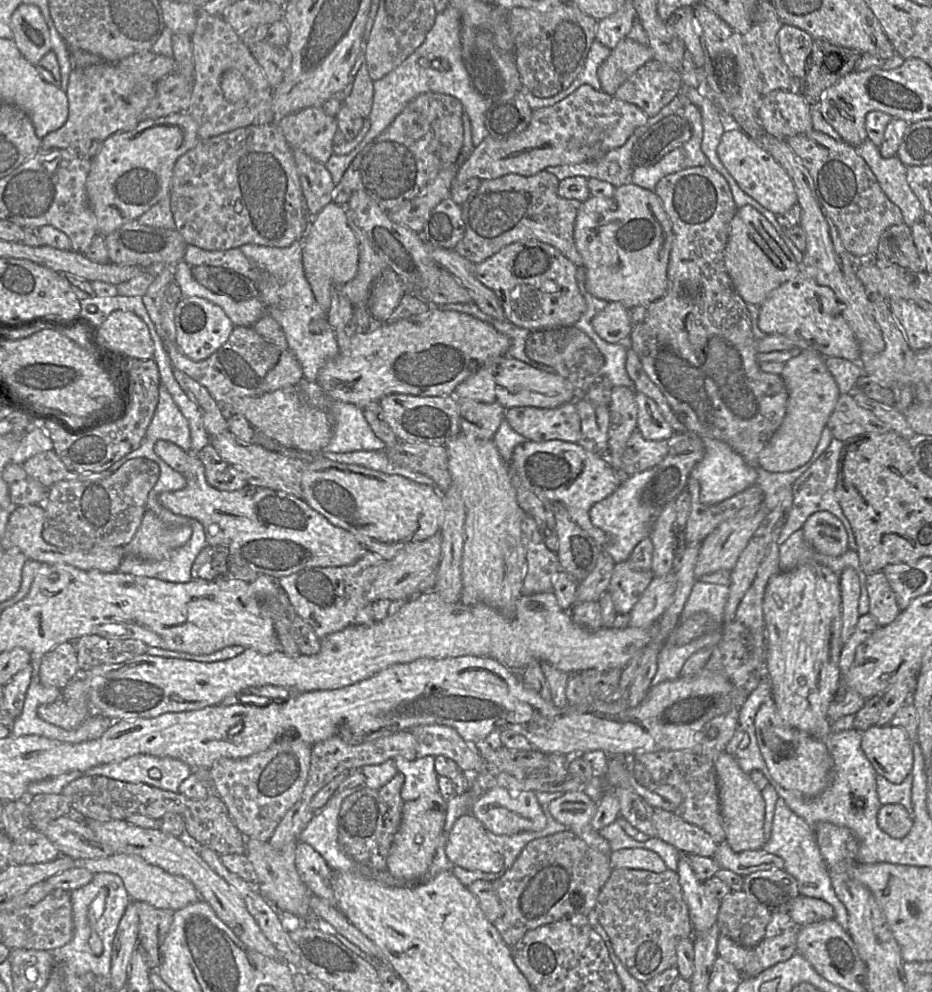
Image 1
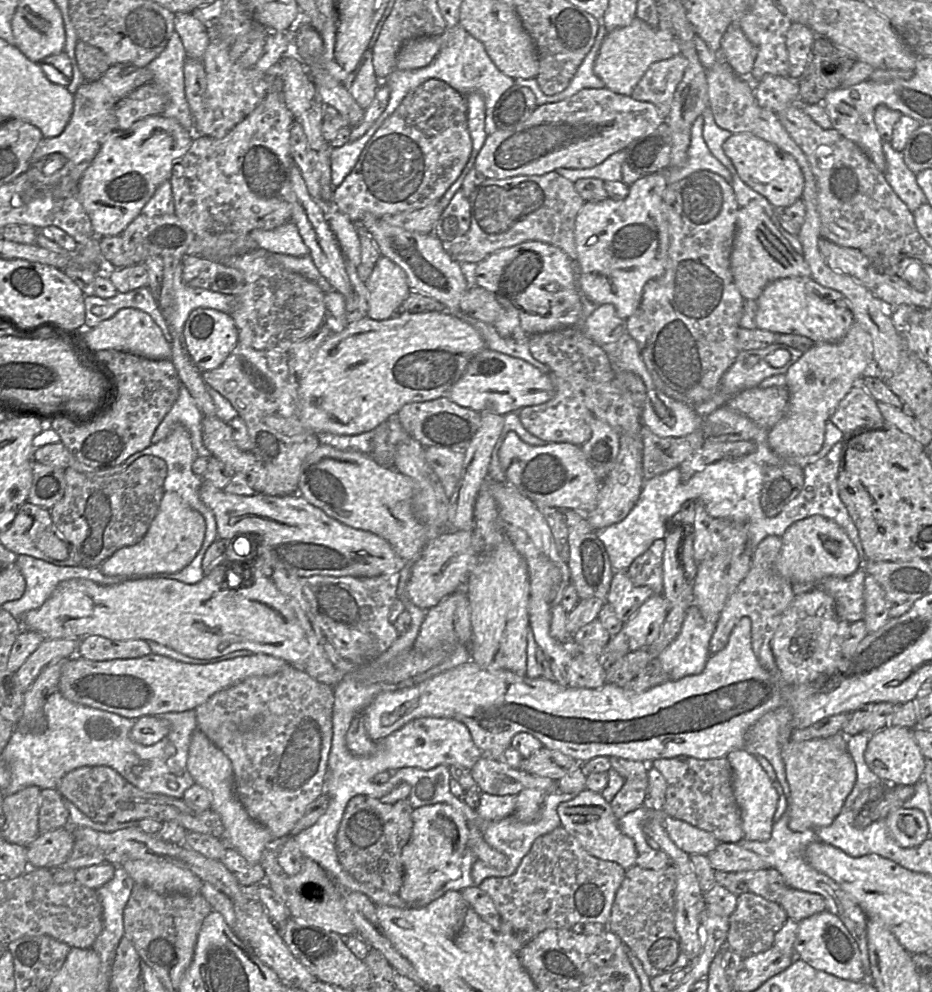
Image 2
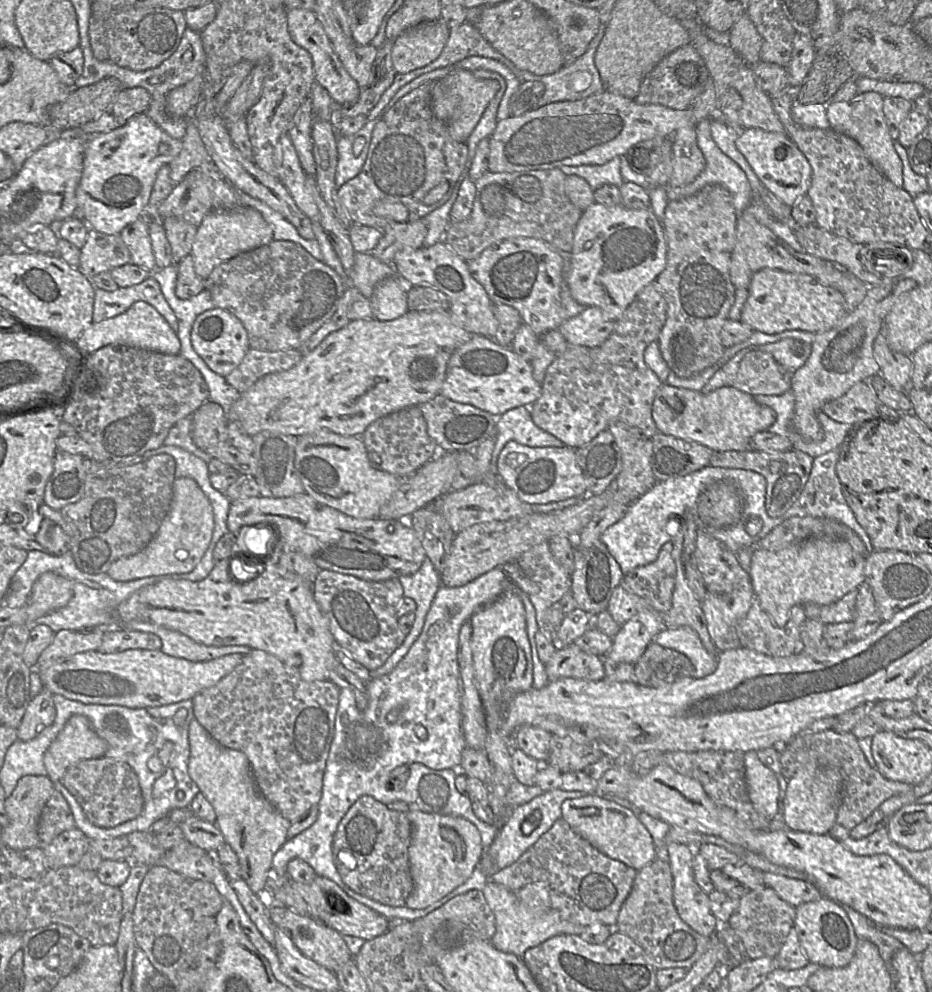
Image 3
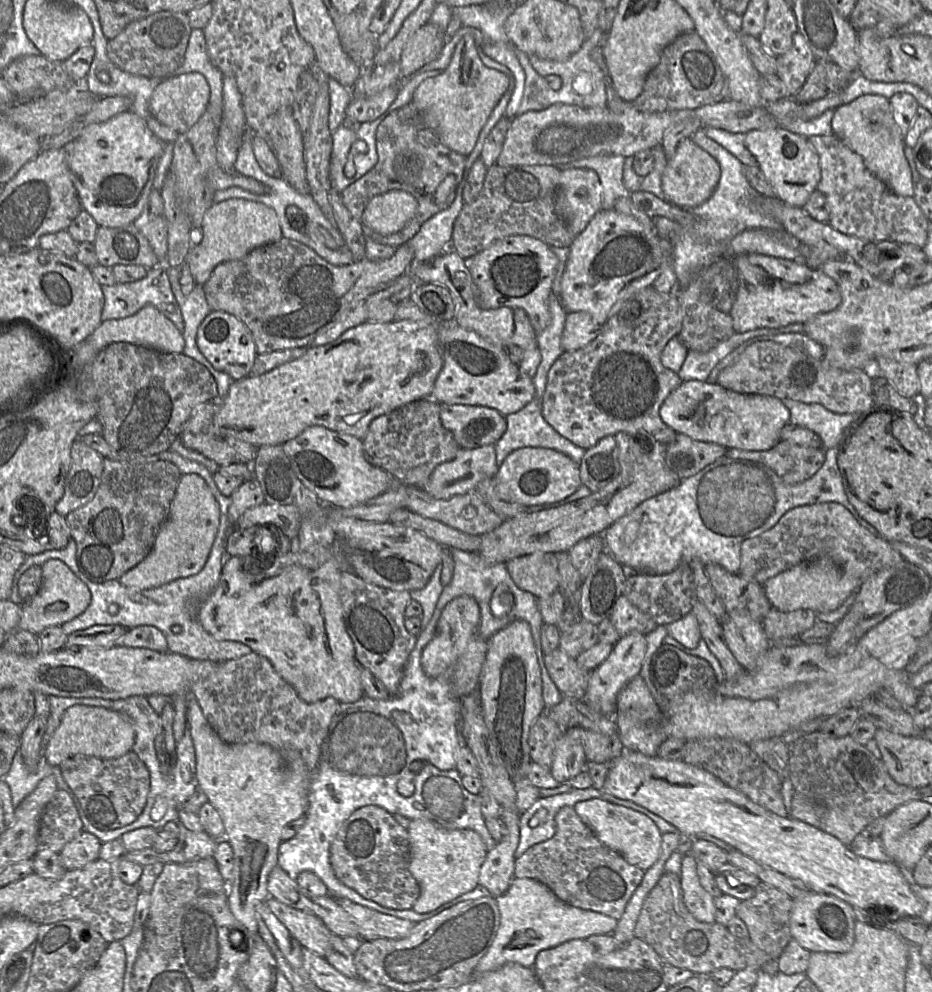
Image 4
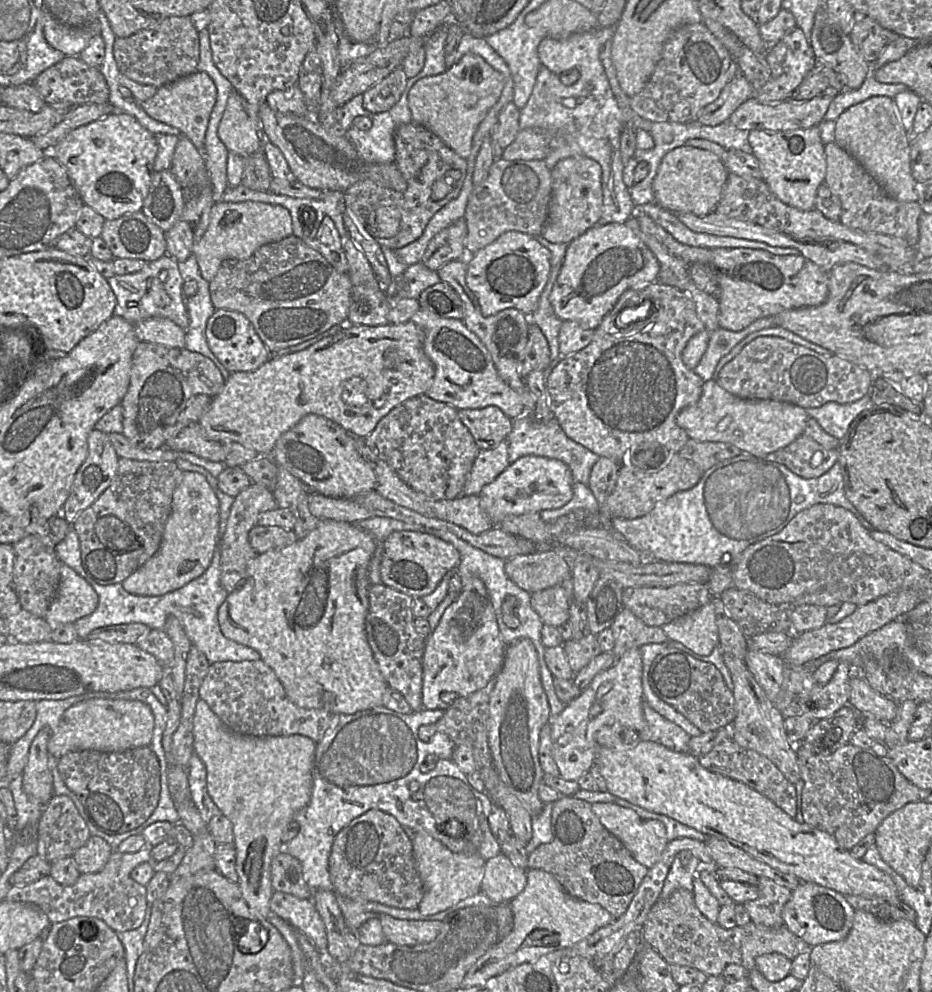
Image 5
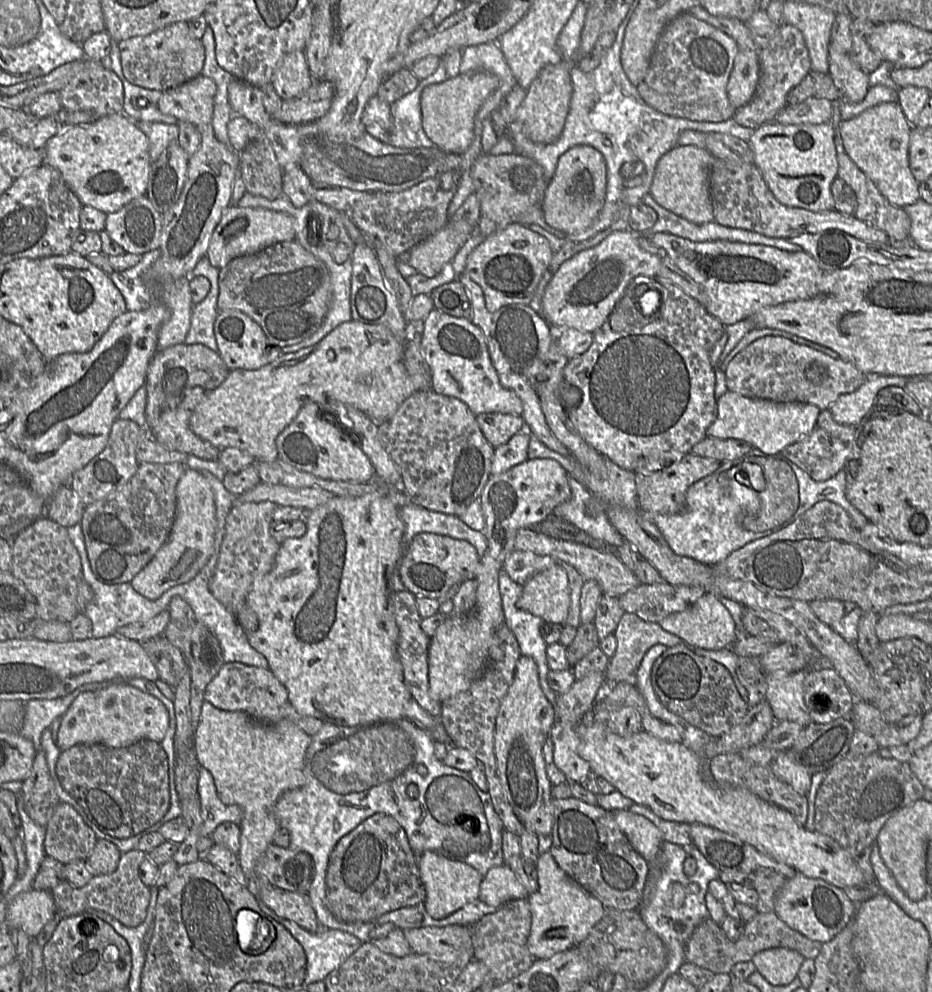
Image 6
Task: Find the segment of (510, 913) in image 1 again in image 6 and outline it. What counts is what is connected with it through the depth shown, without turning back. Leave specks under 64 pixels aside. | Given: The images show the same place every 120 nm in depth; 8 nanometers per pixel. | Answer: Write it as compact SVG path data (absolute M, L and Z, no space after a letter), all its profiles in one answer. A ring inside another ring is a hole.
M574 797L553 799L553 808L553 843L549 853L554 857L559 867L600 900L605 908L617 910L639 909L642 905L645 883L651 873L651 864L632 847L616 823L612 812Z

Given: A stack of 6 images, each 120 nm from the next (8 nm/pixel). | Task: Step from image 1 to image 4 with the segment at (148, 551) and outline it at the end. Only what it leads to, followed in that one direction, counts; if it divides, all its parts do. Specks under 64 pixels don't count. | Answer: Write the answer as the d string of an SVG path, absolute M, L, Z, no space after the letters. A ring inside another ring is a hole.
M197 474L182 475L168 517L156 536L152 550L119 578L120 583L145 590L199 573L209 557L219 523L219 504L205 480Z

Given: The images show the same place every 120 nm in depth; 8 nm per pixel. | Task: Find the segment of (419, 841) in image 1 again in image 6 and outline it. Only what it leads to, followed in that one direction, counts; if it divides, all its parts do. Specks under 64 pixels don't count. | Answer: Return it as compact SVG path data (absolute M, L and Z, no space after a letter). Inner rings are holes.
M433 851L417 854L417 861L420 878L426 890L425 910L432 918L445 918L480 897L483 876L472 866Z

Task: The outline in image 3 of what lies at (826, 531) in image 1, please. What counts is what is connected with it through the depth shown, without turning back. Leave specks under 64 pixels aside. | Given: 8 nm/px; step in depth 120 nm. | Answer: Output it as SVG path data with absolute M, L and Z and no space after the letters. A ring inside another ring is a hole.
M811 537L780 550L755 550L748 574L754 597L774 623L782 627L787 623L793 606L831 604L858 589L865 581L865 556L854 551L843 539Z

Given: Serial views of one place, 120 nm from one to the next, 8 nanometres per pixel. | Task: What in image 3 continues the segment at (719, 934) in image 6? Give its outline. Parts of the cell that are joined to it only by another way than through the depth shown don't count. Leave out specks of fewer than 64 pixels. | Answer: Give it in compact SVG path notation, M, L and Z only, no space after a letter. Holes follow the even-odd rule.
M658 858L637 871L613 931L630 937L641 946L648 962L657 970L690 969L711 947L712 936L706 937L697 933L680 918L673 902L673 876L670 865Z

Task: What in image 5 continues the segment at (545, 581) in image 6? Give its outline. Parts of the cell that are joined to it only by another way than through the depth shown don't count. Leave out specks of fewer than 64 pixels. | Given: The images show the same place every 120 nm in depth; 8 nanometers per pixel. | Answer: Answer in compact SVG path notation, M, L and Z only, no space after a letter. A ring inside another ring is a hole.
M560 584L532 593L531 607L544 625L559 627L569 620L569 599Z

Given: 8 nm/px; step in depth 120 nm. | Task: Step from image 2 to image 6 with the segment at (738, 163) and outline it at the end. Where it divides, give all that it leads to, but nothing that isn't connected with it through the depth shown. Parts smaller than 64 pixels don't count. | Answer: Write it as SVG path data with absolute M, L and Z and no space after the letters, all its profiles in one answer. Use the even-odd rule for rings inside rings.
M831 119L822 124L782 125L770 122L753 131L749 143L754 164L781 204L811 212L834 210L831 184L838 173L834 136Z

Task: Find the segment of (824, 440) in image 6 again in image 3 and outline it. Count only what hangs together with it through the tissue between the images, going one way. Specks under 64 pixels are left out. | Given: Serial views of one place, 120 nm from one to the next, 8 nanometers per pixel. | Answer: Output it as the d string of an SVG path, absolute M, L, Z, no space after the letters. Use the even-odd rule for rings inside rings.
M796 449L784 451L722 451L714 452L709 465L713 467L744 469L761 474L766 480L765 509L776 518L784 514L801 494L812 469L814 458Z

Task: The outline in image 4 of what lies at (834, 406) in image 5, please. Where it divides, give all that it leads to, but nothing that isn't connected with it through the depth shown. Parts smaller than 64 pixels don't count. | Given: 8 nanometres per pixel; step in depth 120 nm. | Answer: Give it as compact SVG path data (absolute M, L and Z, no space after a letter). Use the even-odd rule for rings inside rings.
M782 399L789 410L789 423L815 432L822 441L824 450L837 448L846 430L866 413L837 414L817 403L804 403Z

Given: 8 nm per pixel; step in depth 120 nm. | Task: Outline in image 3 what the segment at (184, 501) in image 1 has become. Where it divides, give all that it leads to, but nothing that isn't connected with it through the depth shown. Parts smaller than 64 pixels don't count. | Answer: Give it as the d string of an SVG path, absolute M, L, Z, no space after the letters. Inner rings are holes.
M306 493L286 498L249 497L231 501L227 518L228 532L237 533L243 527L267 526L274 532L270 553L254 562L262 562L271 556L273 549L280 546L283 553L298 552L310 558L320 570L330 570L355 576L366 581L385 581L414 574L427 558L421 540L409 521L386 519L358 519L334 508L320 504Z

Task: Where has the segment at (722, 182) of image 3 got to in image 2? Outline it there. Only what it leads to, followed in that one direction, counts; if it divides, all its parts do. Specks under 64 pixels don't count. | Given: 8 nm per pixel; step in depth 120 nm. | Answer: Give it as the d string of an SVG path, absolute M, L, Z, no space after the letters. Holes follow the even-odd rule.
M699 116L691 128L691 140L686 163L679 168L669 168L666 172L667 183L678 182L697 171L710 171L720 175L731 185L732 175L710 152L703 138L704 119Z

